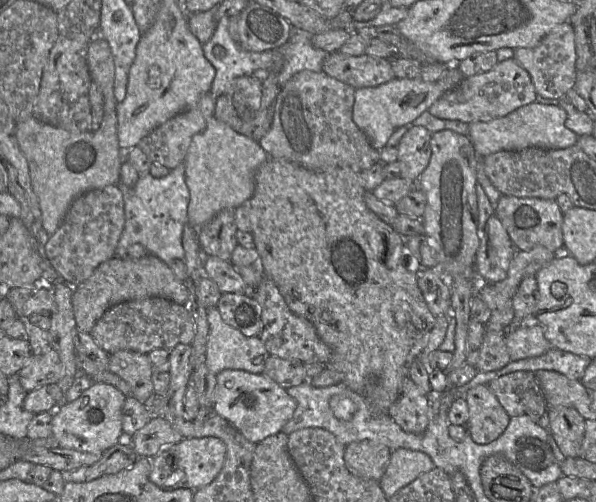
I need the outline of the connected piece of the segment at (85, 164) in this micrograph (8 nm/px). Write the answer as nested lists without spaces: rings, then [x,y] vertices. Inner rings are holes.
[[[103,37],[90,41],[87,52],[87,65],[92,78],[104,96],[104,115],[97,130],[87,132],[70,132],[37,120],[34,116],[16,123],[16,138],[20,150],[25,156],[31,177],[31,183],[36,193],[42,214],[42,226],[51,235],[61,225],[70,204],[80,195],[93,190],[117,185],[121,177],[121,165],[124,161],[124,150],[118,144],[117,138],[117,105],[114,93],[115,64],[111,48]]]

